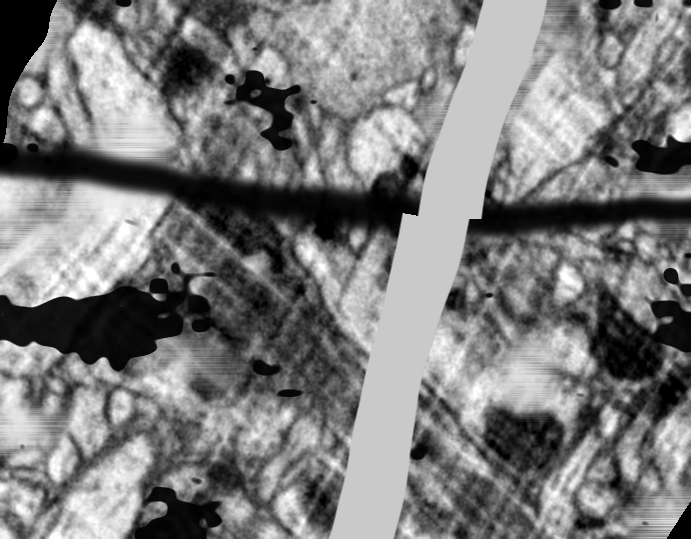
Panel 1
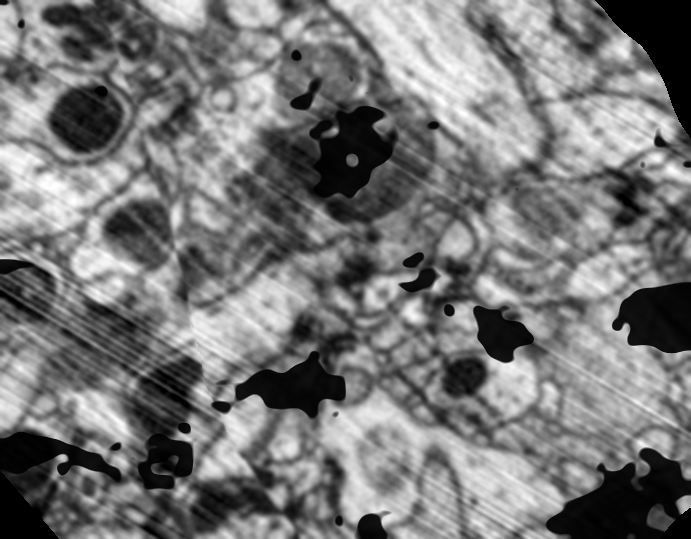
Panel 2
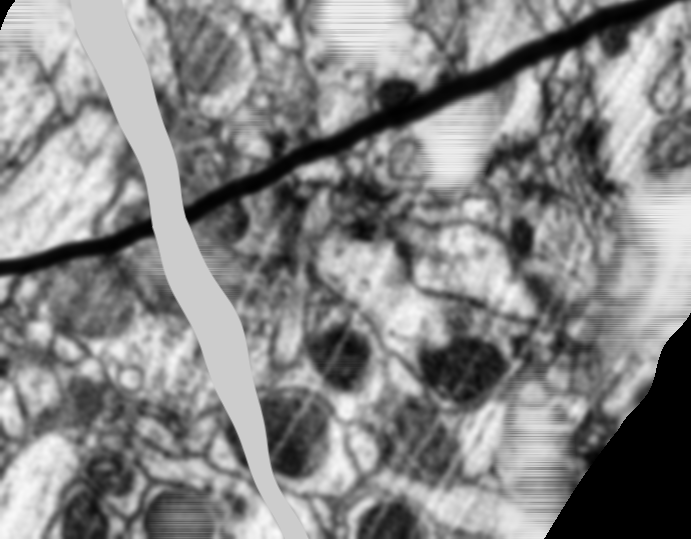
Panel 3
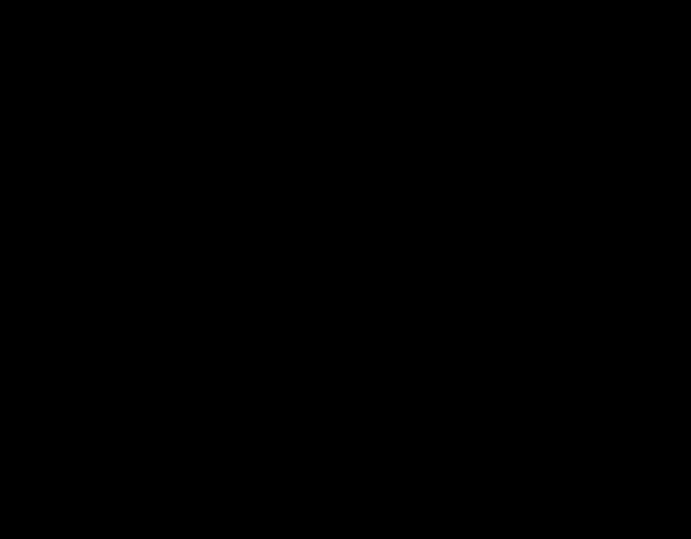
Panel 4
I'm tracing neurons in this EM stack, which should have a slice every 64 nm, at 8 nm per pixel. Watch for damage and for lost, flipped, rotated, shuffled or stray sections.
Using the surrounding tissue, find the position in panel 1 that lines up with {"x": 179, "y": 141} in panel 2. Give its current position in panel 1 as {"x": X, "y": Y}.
{"x": 247, "y": 465}

